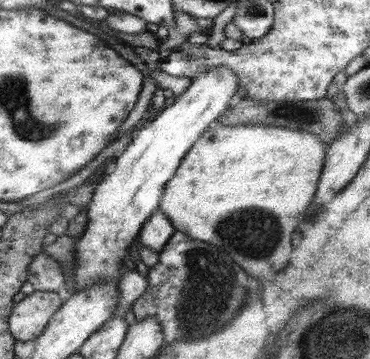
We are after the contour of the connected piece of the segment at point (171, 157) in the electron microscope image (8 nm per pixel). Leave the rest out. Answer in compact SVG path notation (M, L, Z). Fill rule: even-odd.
M218 65L207 68L199 75L190 79L190 84L172 104L154 115L151 122L146 122L138 130L137 136L132 137L126 149L114 161L114 169L110 170L100 183L94 186L89 204L85 207L87 225L85 232L77 239L74 254L74 269L72 269L75 292L98 282L100 279L115 278L118 280L120 270L124 270L121 261L128 255L128 247L137 238L144 221L159 208L160 198L163 197L164 187L180 167L180 162L186 157L199 138L207 131L211 124L227 110L227 107L236 99L234 92L238 87L239 78L231 71L230 67Z

